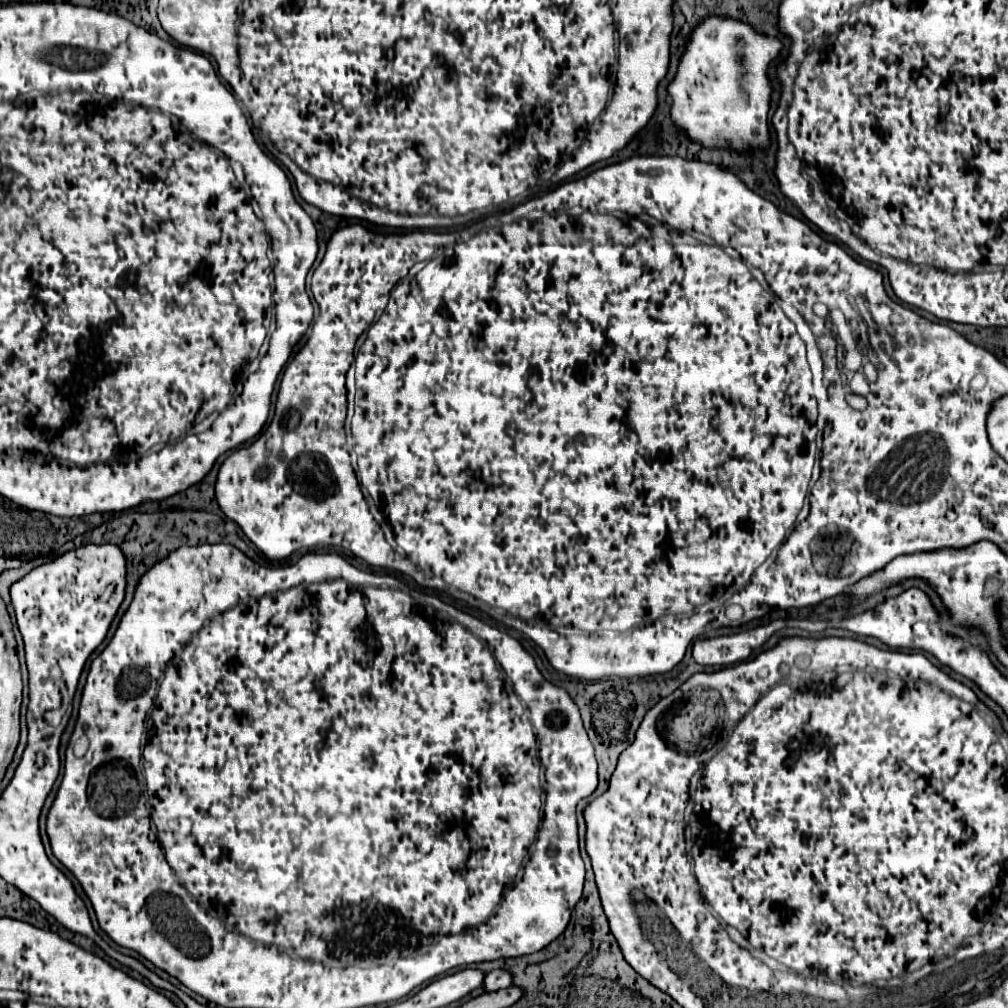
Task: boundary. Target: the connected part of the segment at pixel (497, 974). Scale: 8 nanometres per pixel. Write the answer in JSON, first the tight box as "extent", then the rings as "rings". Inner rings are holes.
{"extent":[483,970,513,992],"rings":[[[491,970],[487,976],[485,976],[485,982],[483,982],[483,986],[485,986],[485,990],[487,992],[493,992],[493,990],[501,990],[501,988],[509,988],[513,984],[513,976],[511,976],[511,972],[507,972],[507,970]]]}

